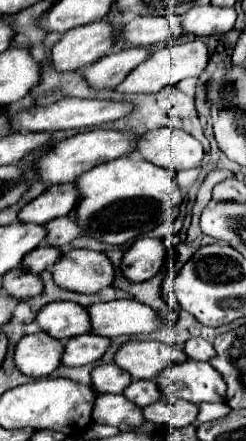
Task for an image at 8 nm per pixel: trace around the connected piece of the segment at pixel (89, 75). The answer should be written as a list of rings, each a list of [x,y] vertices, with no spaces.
[[[128,48],[114,52],[110,56],[100,58],[90,68],[84,68],[82,78],[94,88],[116,88],[140,62],[144,62],[150,56],[148,48]]]

